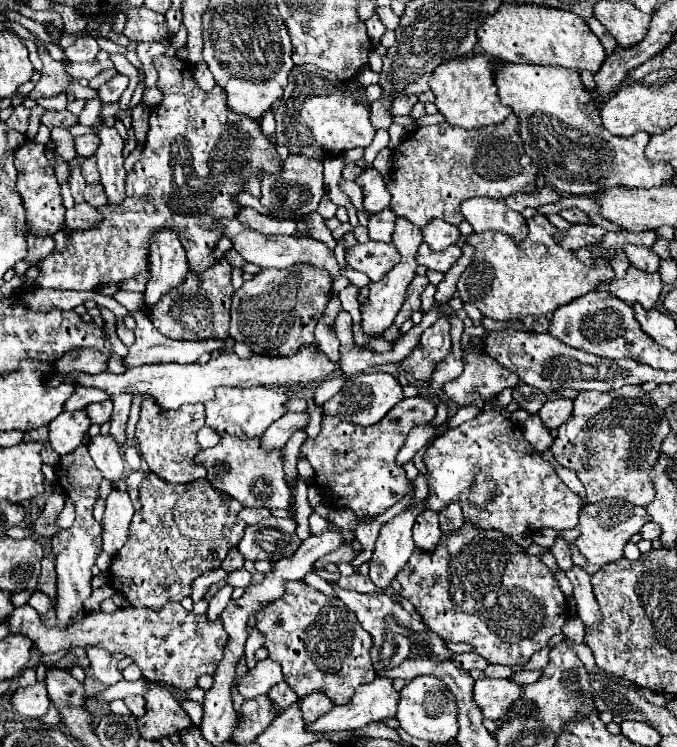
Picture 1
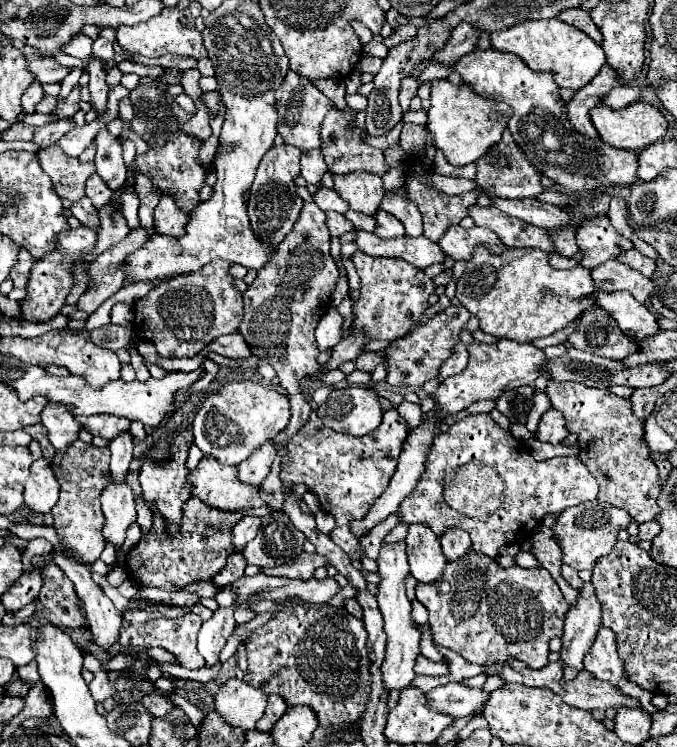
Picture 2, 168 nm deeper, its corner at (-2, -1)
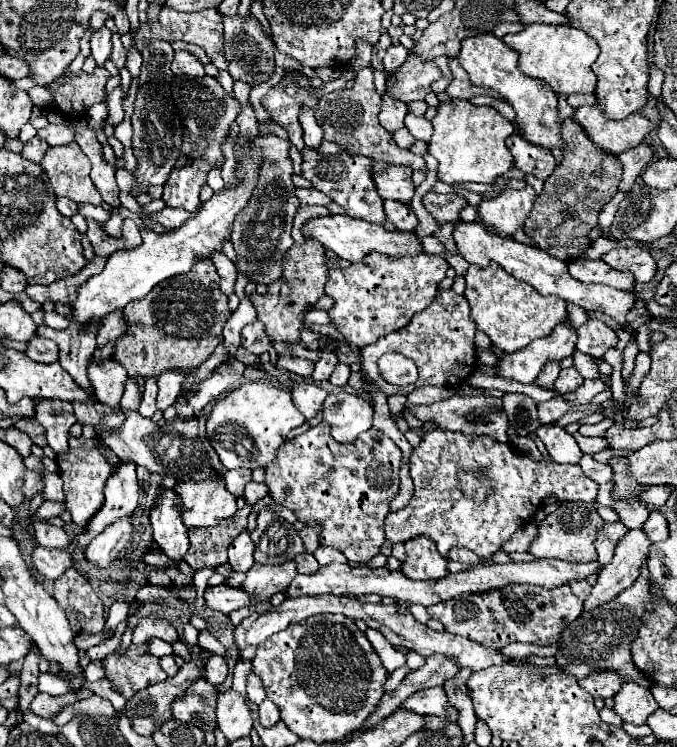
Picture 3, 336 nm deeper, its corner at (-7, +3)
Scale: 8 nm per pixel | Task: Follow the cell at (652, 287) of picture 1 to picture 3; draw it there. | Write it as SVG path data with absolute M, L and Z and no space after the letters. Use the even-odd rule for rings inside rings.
M576 258L576 260L568 262L568 272L576 280L586 282L586 284L606 284L606 286L612 286L612 288L618 288L618 290L630 290L630 288L636 286L632 272L614 270L604 260Z

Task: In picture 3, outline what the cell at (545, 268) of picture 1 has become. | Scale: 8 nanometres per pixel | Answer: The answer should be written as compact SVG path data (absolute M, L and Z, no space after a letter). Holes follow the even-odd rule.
M490 262L486 268L468 268L464 296L470 302L472 320L476 322L478 330L486 332L492 344L502 352L516 352L536 338L550 336L558 324L568 320L568 308L564 300L541 296L532 284L508 276L508 272L496 262Z

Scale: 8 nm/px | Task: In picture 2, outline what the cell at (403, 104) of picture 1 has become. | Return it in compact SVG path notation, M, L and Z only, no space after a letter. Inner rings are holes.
M403 76L401 80L401 90L399 90L399 102L401 102L401 108L407 112L409 110L409 100L413 96L417 96L417 88L419 88L419 82L413 80L411 76Z

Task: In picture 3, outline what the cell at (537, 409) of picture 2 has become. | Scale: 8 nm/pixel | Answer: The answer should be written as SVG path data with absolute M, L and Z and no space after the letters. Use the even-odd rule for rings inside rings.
M548 364L548 368L544 372L540 372L540 376L534 380L534 384L544 390L554 390L554 380L558 378L558 374L560 374L560 364Z

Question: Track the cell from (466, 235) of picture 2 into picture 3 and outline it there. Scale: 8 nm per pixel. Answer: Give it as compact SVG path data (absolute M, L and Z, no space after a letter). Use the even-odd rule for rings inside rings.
M458 220L456 228L454 228L454 242L458 246L458 252L466 258L466 262L476 264L476 266L488 266L488 262L498 262L506 272L510 272L512 276L526 280L528 284L532 284L538 294L542 296L558 296L562 300L568 300L584 310L600 310L612 318L616 318L620 324L624 324L626 314L632 310L634 302L636 302L636 294L628 292L628 290L616 290L616 288L608 288L608 286L598 286L598 284L584 284L580 280L574 280L568 270L566 270L566 262L548 256L548 252L532 248L528 244L520 244L514 238L502 238L496 234L490 234L484 224L480 222L464 222Z

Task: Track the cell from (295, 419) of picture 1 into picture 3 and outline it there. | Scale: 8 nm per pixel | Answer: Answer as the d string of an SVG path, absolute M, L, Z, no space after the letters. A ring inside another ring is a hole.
M236 468L236 470L228 470L226 472L226 484L228 484L228 490L234 494L234 496L242 496L242 490L244 486L252 482L252 470L250 468Z

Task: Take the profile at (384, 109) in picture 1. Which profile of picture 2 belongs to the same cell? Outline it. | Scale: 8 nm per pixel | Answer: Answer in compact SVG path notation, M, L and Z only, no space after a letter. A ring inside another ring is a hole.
M437 18L433 22L427 24L427 28L417 28L417 36L391 48L389 50L389 56L385 58L379 74L373 78L373 90L369 94L369 106L367 106L367 120L365 120L365 128L371 136L383 136L387 134L389 130L395 128L395 124L401 120L403 116L403 110L399 106L399 100L397 100L397 94L399 94L399 82L403 76L409 76L411 74L411 68L415 64L427 64L429 58L433 56L435 50L439 50L451 36L451 28L449 24L443 20L443 18Z

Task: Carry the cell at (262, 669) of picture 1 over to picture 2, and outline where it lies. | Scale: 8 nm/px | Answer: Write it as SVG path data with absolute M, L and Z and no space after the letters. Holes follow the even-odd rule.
M229 678L215 694L215 712L231 726L253 730L263 716L267 696L261 690L245 684L241 678Z

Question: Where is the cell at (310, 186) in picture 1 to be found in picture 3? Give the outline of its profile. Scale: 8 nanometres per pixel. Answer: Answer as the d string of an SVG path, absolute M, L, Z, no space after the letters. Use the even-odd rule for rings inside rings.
M278 136L256 138L256 144L264 152L264 164L260 168L260 180L252 192L252 200L236 218L232 226L232 244L238 252L238 270L246 272L256 284L270 284L280 276L280 258L294 244L292 224L300 208L296 198L296 186L292 182L290 140Z

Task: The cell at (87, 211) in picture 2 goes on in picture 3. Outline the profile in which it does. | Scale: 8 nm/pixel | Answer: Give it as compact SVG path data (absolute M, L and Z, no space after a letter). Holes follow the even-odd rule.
M88 218L86 222L88 222L86 236L88 236L88 240L90 240L92 246L94 246L94 252L100 254L100 256L110 256L112 252L122 250L124 246L126 246L126 248L136 248L136 246L138 246L136 238L132 238L132 236L130 236L130 238L126 238L126 236L122 236L122 238L108 236L94 218Z

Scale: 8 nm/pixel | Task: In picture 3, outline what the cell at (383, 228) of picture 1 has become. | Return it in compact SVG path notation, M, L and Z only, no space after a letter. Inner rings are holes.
M384 200L386 220L390 220L398 230L414 230L418 224L416 214L406 204L396 204L396 200Z

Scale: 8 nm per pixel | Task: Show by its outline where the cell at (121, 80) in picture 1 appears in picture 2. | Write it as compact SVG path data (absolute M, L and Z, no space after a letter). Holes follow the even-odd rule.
M107 60L107 84L109 84L109 86L119 84L121 76L123 76L123 72L117 68L115 60Z

